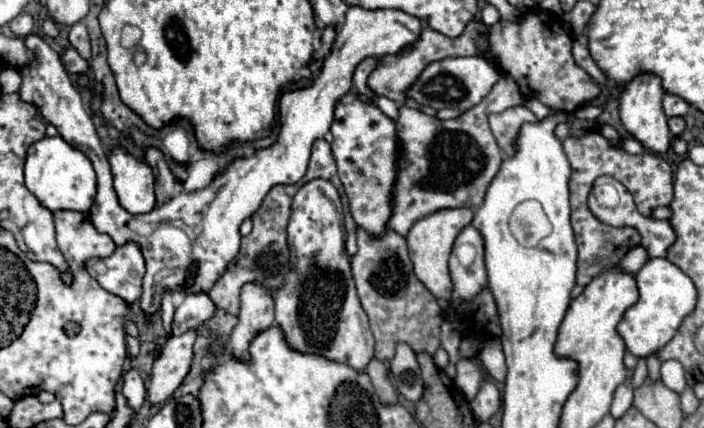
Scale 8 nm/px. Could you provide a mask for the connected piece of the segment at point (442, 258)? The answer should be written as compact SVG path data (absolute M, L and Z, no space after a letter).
M443 208L437 210L421 220L417 220L417 224L413 224L413 228L407 234L407 244L409 244L409 254L415 266L415 276L433 292L435 298L443 298L449 300L451 298L451 290L453 290L453 282L449 276L449 254L453 248L453 242L457 238L457 234L471 224L475 210L473 208Z

